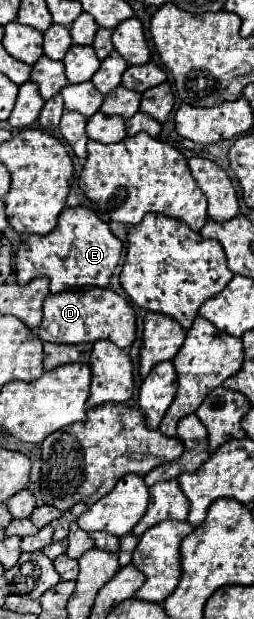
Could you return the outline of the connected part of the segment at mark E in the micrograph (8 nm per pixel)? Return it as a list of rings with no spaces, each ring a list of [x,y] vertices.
[[[66,207],[60,213],[60,223],[48,235],[28,235],[16,253],[16,283],[26,285],[44,275],[50,283],[50,293],[62,293],[84,287],[106,287],[122,253],[122,241],[110,231],[108,223],[88,207]]]

